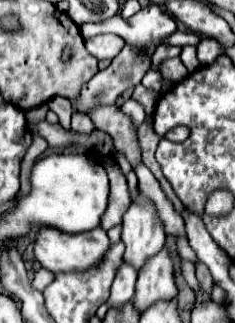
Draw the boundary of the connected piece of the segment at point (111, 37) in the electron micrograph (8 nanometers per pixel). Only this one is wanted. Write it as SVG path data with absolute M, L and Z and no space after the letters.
M112 33L99 34L86 39L85 47L99 61L112 60L124 47L124 40Z

